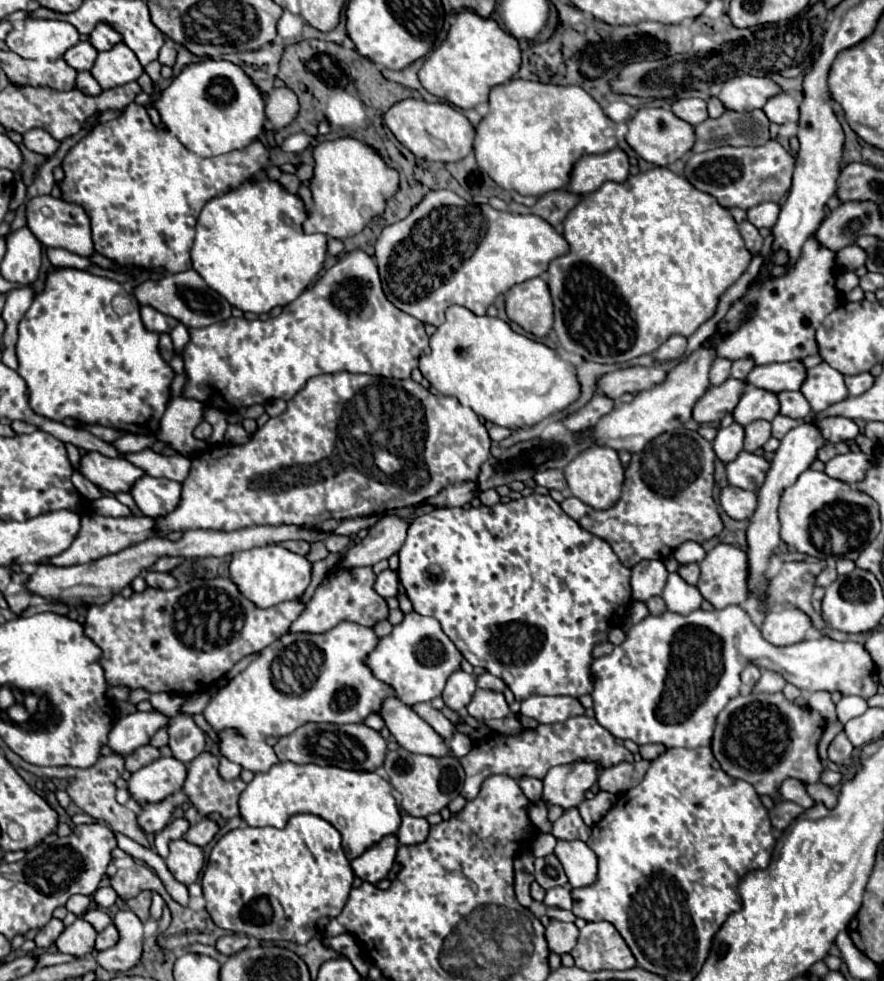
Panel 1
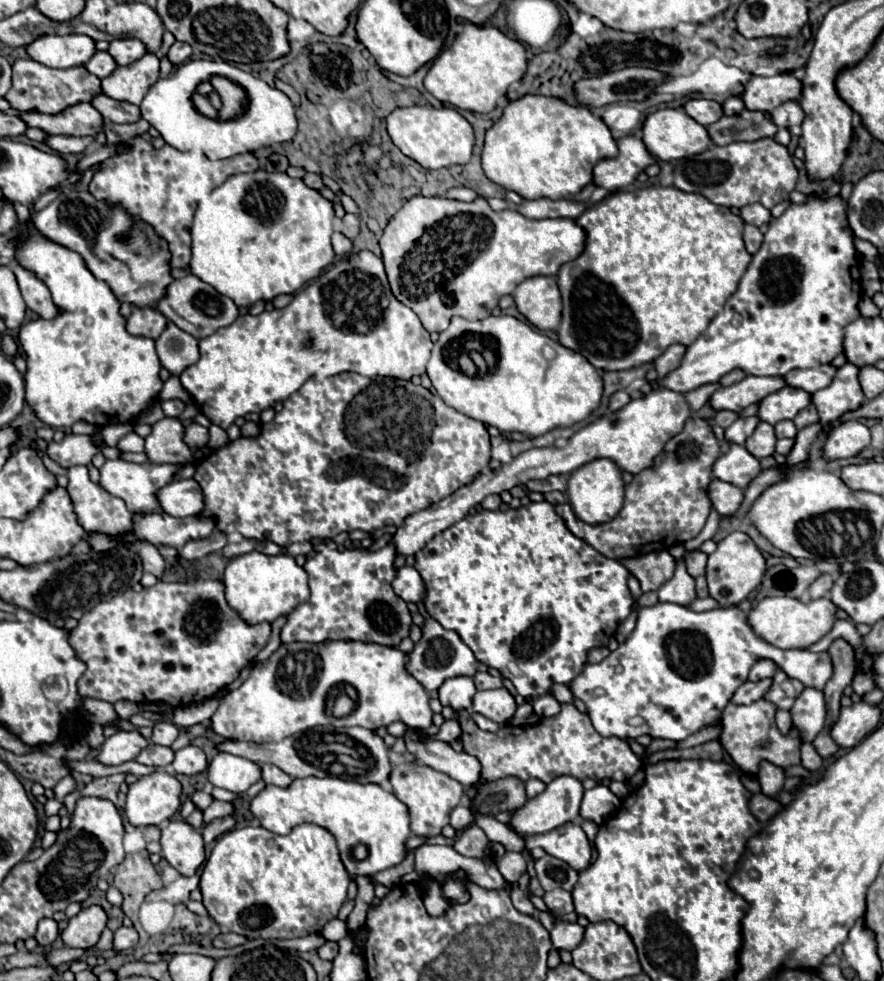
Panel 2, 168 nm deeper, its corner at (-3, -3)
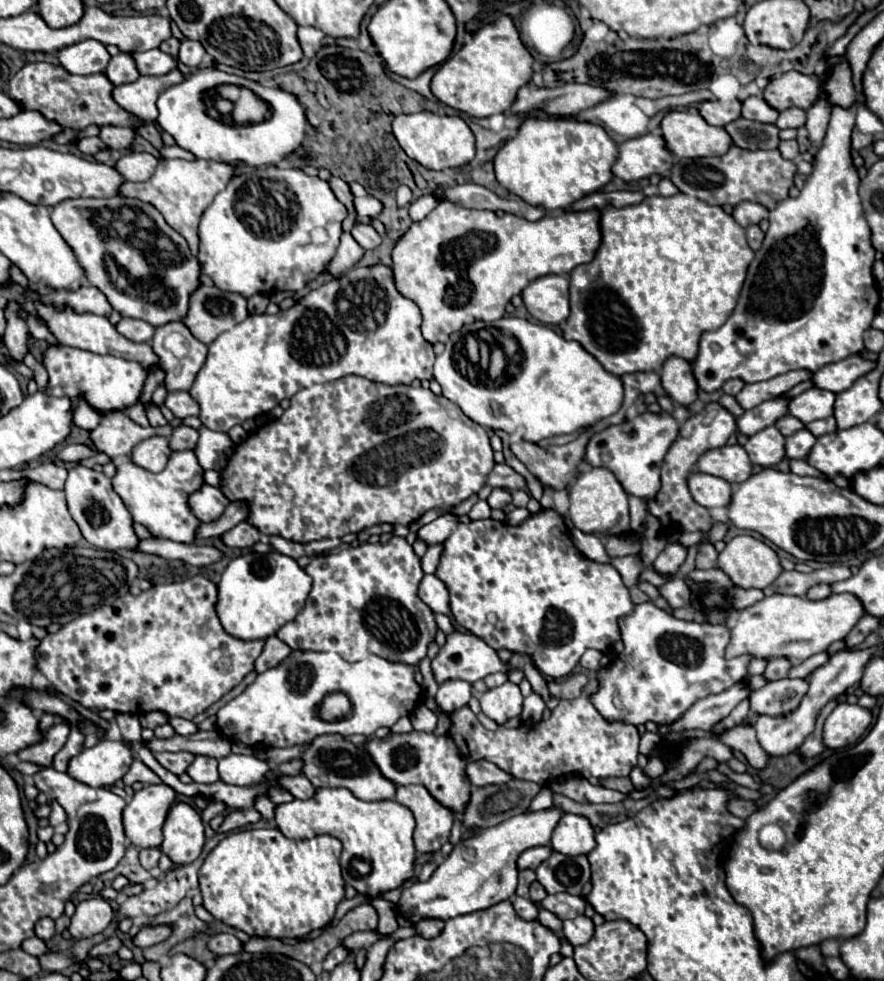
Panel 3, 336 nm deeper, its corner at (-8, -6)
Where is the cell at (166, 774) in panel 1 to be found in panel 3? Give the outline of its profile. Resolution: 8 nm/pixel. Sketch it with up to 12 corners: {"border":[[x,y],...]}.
{"border":[[145,785],[123,811],[129,841],[161,847],[175,791]]}

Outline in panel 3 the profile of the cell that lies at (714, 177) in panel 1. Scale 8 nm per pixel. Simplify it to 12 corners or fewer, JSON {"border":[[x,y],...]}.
{"border":[[733,145],[669,179],[709,205],[787,199],[795,165]]}

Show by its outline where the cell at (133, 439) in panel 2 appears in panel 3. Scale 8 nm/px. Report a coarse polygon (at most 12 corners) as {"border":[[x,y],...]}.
{"border":[[125,413],[103,415],[89,431],[93,449],[111,459],[141,439],[169,435],[169,425],[143,429]]}

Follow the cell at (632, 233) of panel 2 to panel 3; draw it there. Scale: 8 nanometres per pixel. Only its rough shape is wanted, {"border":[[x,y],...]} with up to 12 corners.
{"border":[[685,193],[601,213],[563,337],[613,375],[693,363],[753,251]]}

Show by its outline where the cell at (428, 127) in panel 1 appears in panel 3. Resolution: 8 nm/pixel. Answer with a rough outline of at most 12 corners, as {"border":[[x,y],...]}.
{"border":[[397,115],[393,135],[427,169],[463,167],[475,137],[461,117]]}

